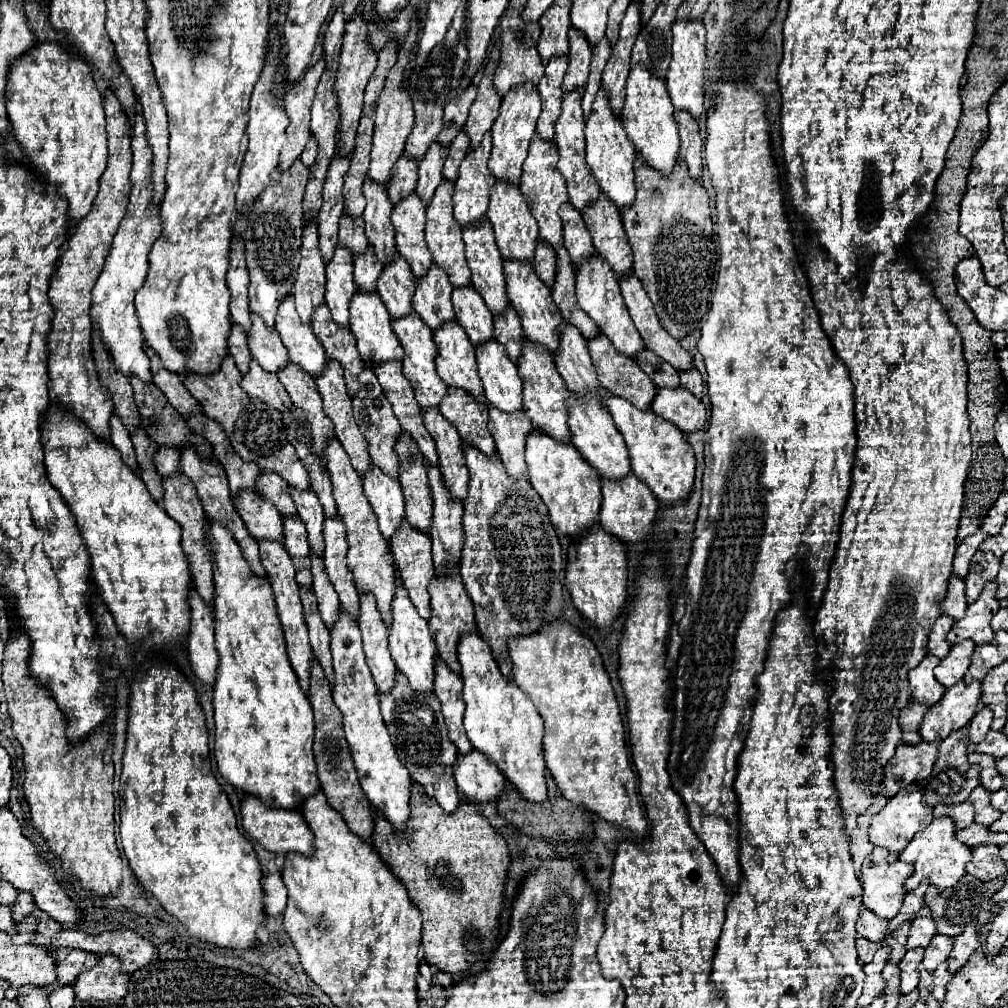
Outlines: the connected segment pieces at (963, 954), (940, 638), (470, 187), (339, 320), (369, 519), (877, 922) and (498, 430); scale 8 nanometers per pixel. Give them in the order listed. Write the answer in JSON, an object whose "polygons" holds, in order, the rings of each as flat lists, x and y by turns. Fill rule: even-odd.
{"polygons":[[[972,923,964,929,964,933,954,937,954,949,948,957,948,969,954,973,960,967,964,967,968,963,970,955,980,949,980,945,982,943,980,943,980,935,978,935,978,927,976,927,976,923]],[[940,615,932,627,930,639,928,639,928,653,944,659,950,653,950,643,946,641,946,635,950,627,954,625,954,619,950,615]],[[486,133,480,147,468,151,460,165,460,173,454,183,454,219,462,227,468,227,474,221,482,221,482,217,486,217,490,189,496,183,492,181,492,173,488,173,486,167,490,147,492,139,490,133]],[[336,247,334,259,326,265,326,305,330,305,330,313,336,325,340,327,348,327,348,309,350,309,350,301,356,293,356,283,354,283,354,257,346,247]],[[332,439,330,445,326,447,326,459,328,459,328,473,332,479,332,493,336,499,338,515,342,523,346,525,346,539,348,539,348,569,352,569,354,583,360,593,372,593,378,603,378,611,382,615,382,621,386,627,392,627,392,599,394,599,394,589,396,589,396,567,394,567,394,557,390,551,390,543,380,535,378,531,378,521,374,515,374,509,370,507,364,489,362,489,362,479,360,475,352,469,350,457,346,455,344,447,340,441]],[[868,909,860,913,856,923,856,931,870,941,880,941,886,935,886,929,888,929,888,919,882,919]],[[490,407,488,429,496,441,496,451,506,467,506,473,512,479,520,479,528,475,528,467,524,461,526,435,532,431,532,423,524,413,500,413,496,407]]]}

